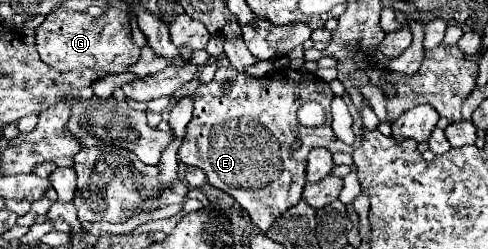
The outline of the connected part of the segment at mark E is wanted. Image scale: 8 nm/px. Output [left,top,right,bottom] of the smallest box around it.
[177,67,353,231]

